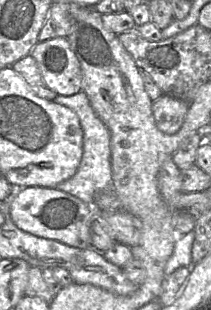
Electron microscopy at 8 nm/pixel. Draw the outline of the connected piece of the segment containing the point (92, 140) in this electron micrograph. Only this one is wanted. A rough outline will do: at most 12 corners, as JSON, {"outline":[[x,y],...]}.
{"outline":[[85,92],[57,95],[83,130],[74,176],[56,189],[93,205],[112,183],[110,132]]}

